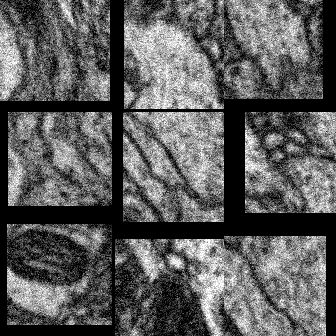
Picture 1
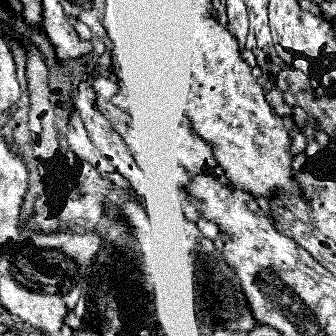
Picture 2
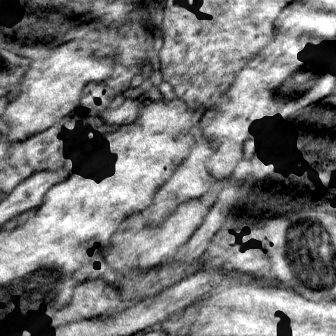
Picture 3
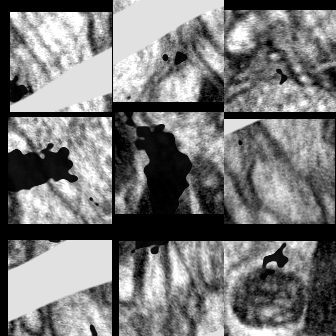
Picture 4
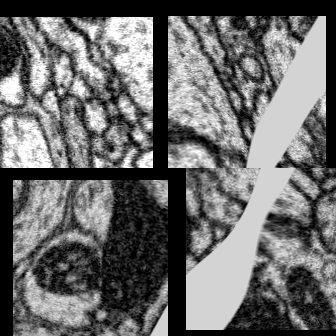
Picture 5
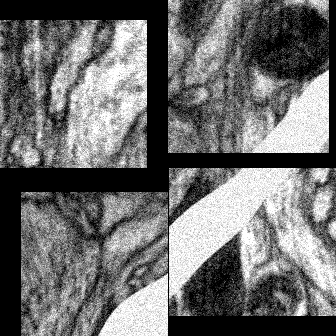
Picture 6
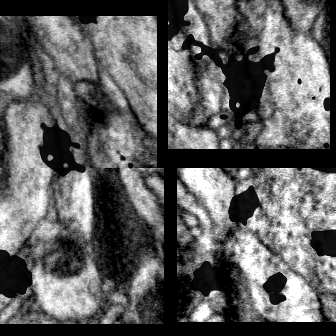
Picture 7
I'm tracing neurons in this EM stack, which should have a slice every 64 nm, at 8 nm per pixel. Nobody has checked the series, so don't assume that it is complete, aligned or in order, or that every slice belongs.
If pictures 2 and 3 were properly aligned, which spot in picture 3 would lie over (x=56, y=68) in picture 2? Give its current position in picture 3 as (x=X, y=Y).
(x=117, y=304)

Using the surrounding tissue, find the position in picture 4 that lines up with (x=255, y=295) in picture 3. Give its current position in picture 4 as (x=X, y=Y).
(x=140, y=80)

